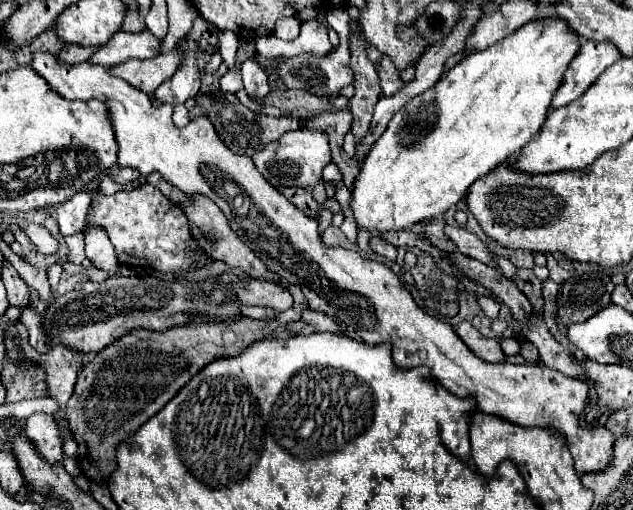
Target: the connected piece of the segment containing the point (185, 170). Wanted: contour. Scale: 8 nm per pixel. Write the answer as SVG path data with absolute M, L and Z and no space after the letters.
M33 52L31 54L31 68L47 80L47 84L63 98L67 100L91 100L99 98L107 102L109 116L115 128L115 136L119 142L119 166L133 166L141 172L141 176L147 176L151 172L159 172L167 182L177 186L187 196L191 194L203 194L211 198L225 218L229 220L229 226L233 232L273 270L285 286L297 284L301 286L305 298L309 300L309 306L317 312L335 316L347 324L347 330L353 338L359 338L369 344L383 344L391 342L393 346L393 360L401 368L413 368L413 366L429 366L433 370L433 376L445 386L449 392L465 398L467 394L475 396L479 410L487 414L495 414L499 418L505 418L511 424L519 426L539 426L539 428L553 428L561 432L567 438L569 452L575 460L575 470L579 474L587 472L599 472L603 470L613 452L615 434L607 430L605 426L595 428L583 428L579 424L579 418L585 412L585 400L589 396L589 384L581 382L577 378L571 378L559 370L551 370L547 366L531 366L531 364L509 364L509 362L485 362L477 358L455 334L453 326L445 324L439 318L429 316L425 310L421 310L409 290L401 284L401 280L387 268L385 264L379 264L375 260L363 260L359 252L345 250L345 248L327 248L317 232L317 220L305 216L299 208L295 208L277 188L269 186L269 182L259 174L255 164L249 156L239 156L231 152L221 138L217 136L213 124L207 118L195 118L185 128L177 128L169 114L169 104L163 104L161 108L151 106L149 94L133 88L121 78L111 76L103 66L93 62L83 64L67 64L57 58L57 54L51 52Z

